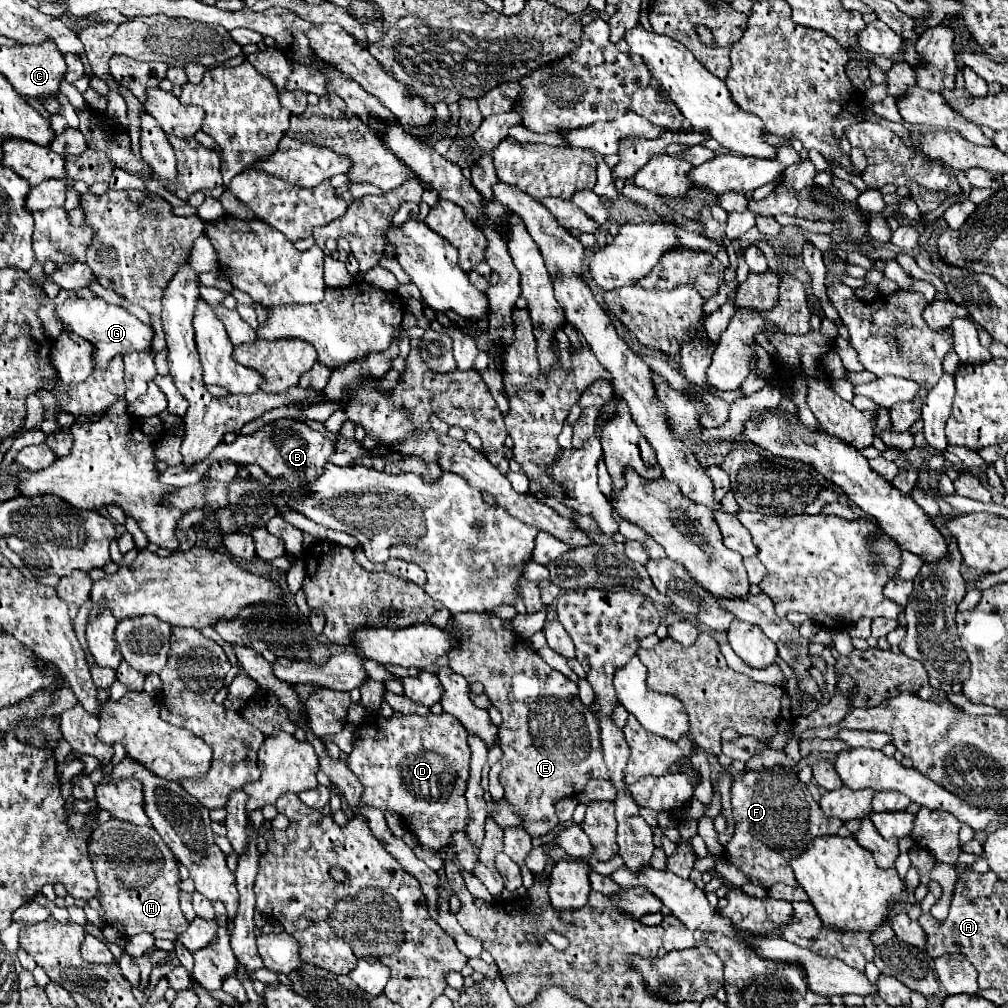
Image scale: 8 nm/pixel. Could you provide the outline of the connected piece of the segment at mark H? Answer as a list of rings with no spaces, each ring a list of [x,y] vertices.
[[[122,820],[98,824],[92,832],[88,854],[98,880],[96,898],[106,910],[106,922],[122,936],[130,938],[140,932],[174,932],[182,934],[188,926],[180,910],[180,872],[178,860],[154,832],[152,826],[134,826]]]

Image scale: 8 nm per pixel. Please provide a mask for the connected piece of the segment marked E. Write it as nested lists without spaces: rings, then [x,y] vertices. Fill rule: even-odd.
[[[466,612],[456,614],[452,632],[460,634],[460,648],[448,652],[450,668],[464,676],[470,684],[472,680],[480,680],[484,684],[484,694],[490,702],[500,710],[502,724],[500,724],[500,748],[502,748],[502,772],[500,784],[506,792],[506,800],[516,808],[518,814],[524,816],[524,830],[530,836],[544,836],[556,824],[558,818],[554,814],[554,804],[564,796],[574,796],[584,790],[590,780],[604,778],[608,780],[610,772],[606,772],[606,764],[602,760],[602,746],[600,746],[600,732],[598,720],[588,706],[584,706],[578,698],[578,684],[568,680],[558,670],[550,668],[538,652],[534,652],[526,642],[510,628],[504,626],[500,618],[494,614],[480,614],[480,612]]]

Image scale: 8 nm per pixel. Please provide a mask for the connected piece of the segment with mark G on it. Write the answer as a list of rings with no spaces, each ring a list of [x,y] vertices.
[[[74,298],[74,300],[68,300],[62,308],[56,310],[56,316],[68,326],[68,332],[84,336],[86,340],[90,340],[96,346],[94,368],[106,368],[108,362],[116,354],[142,352],[142,350],[148,350],[152,346],[152,338],[154,338],[152,326],[140,322],[136,316],[132,316],[130,312],[126,312],[120,306],[106,304],[102,298],[90,298],[90,300]]]

